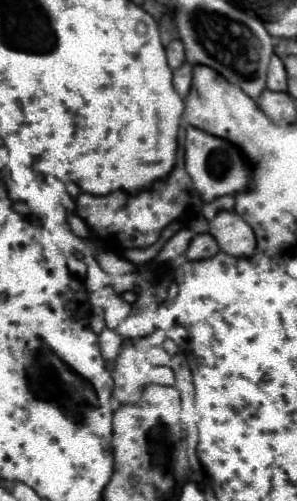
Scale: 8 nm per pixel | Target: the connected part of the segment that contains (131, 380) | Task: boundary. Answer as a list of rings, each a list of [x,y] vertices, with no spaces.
[[[125,340],[121,354],[115,360],[113,370],[113,398],[121,404],[135,404],[141,398],[141,390],[147,386],[145,376],[137,368],[137,364],[129,358],[129,352],[133,350],[133,340]]]

